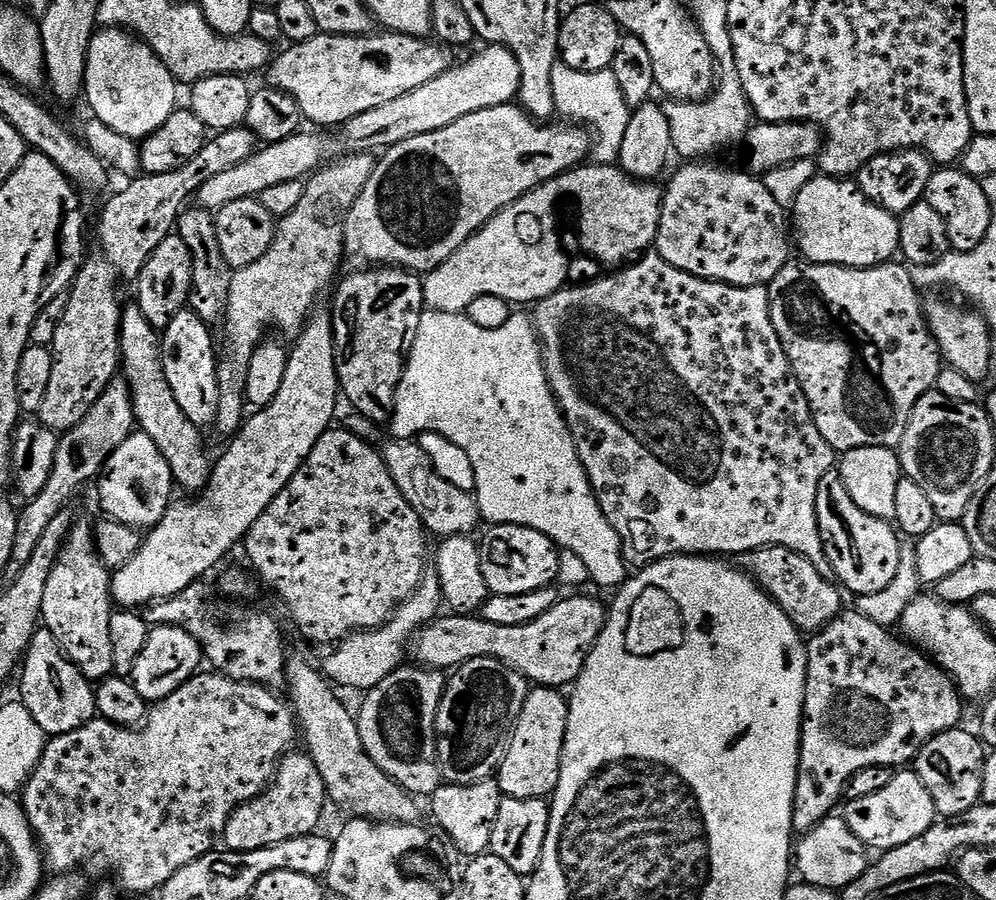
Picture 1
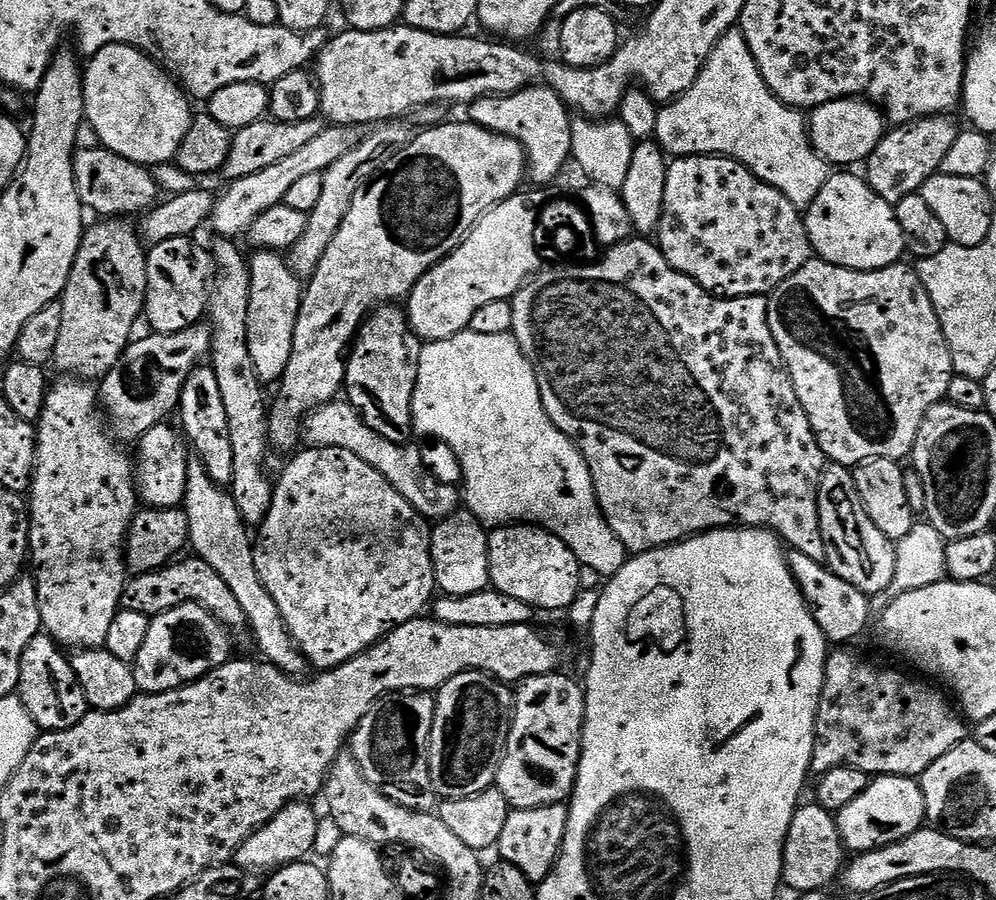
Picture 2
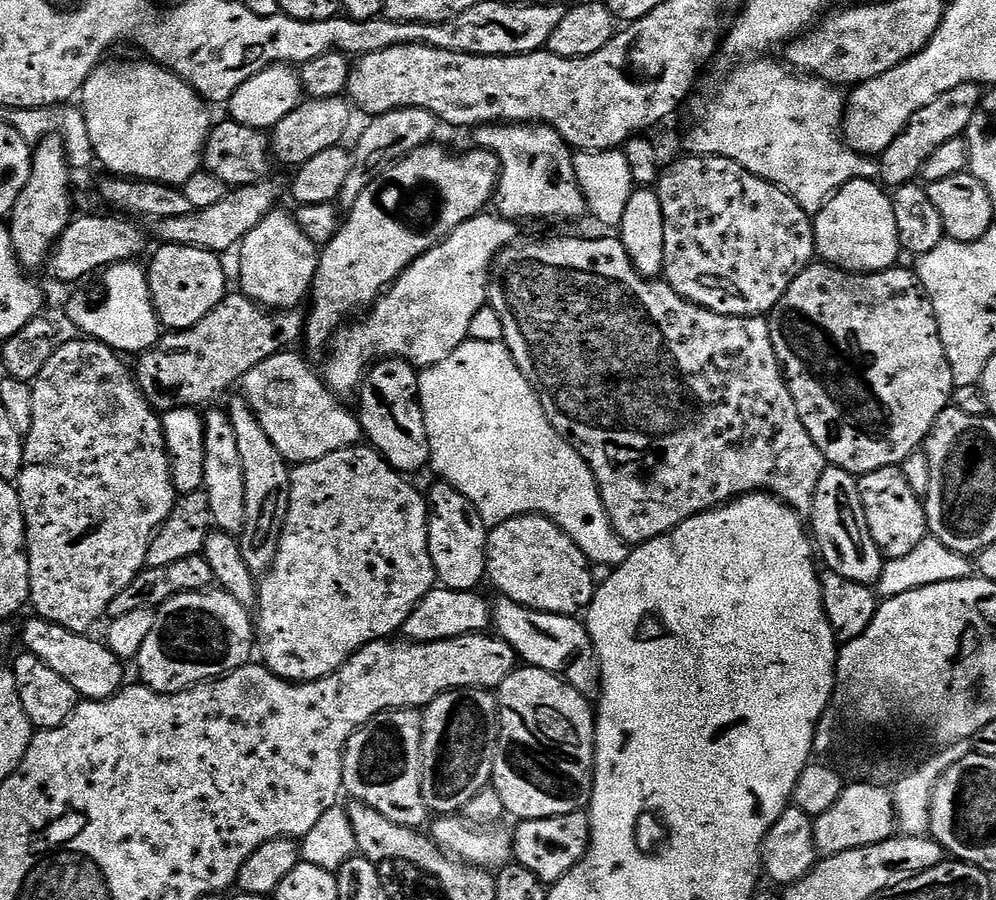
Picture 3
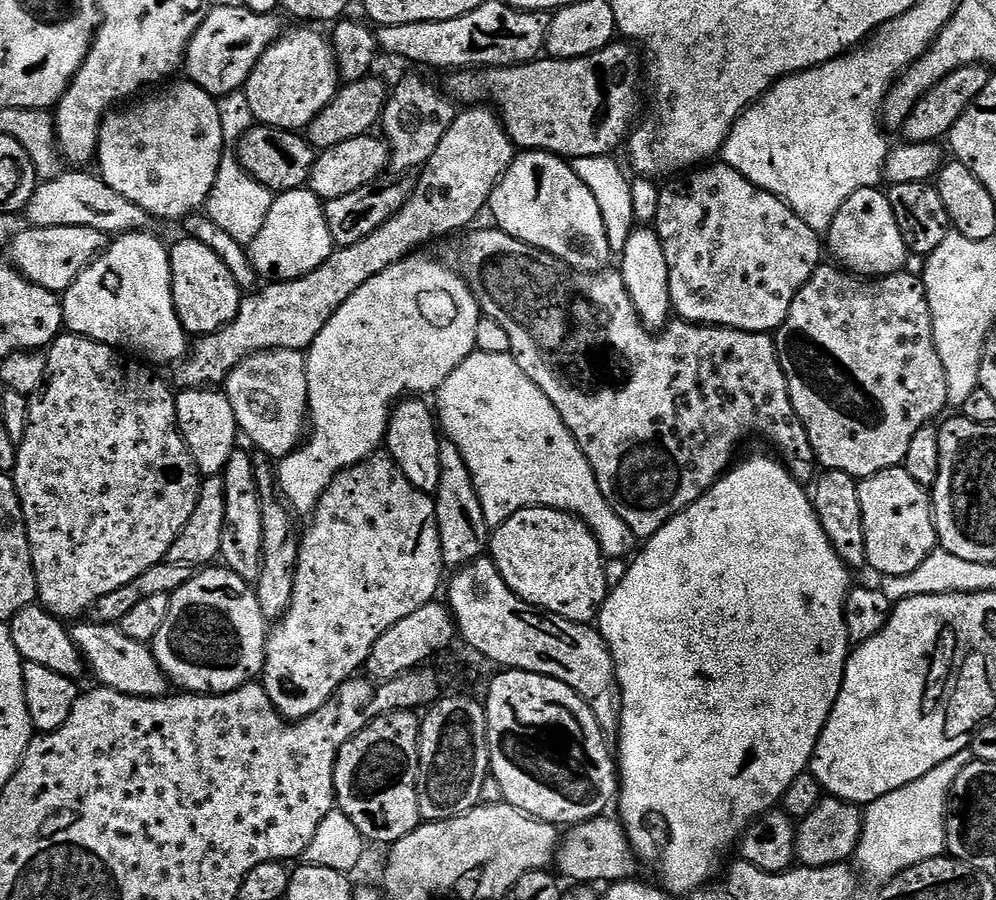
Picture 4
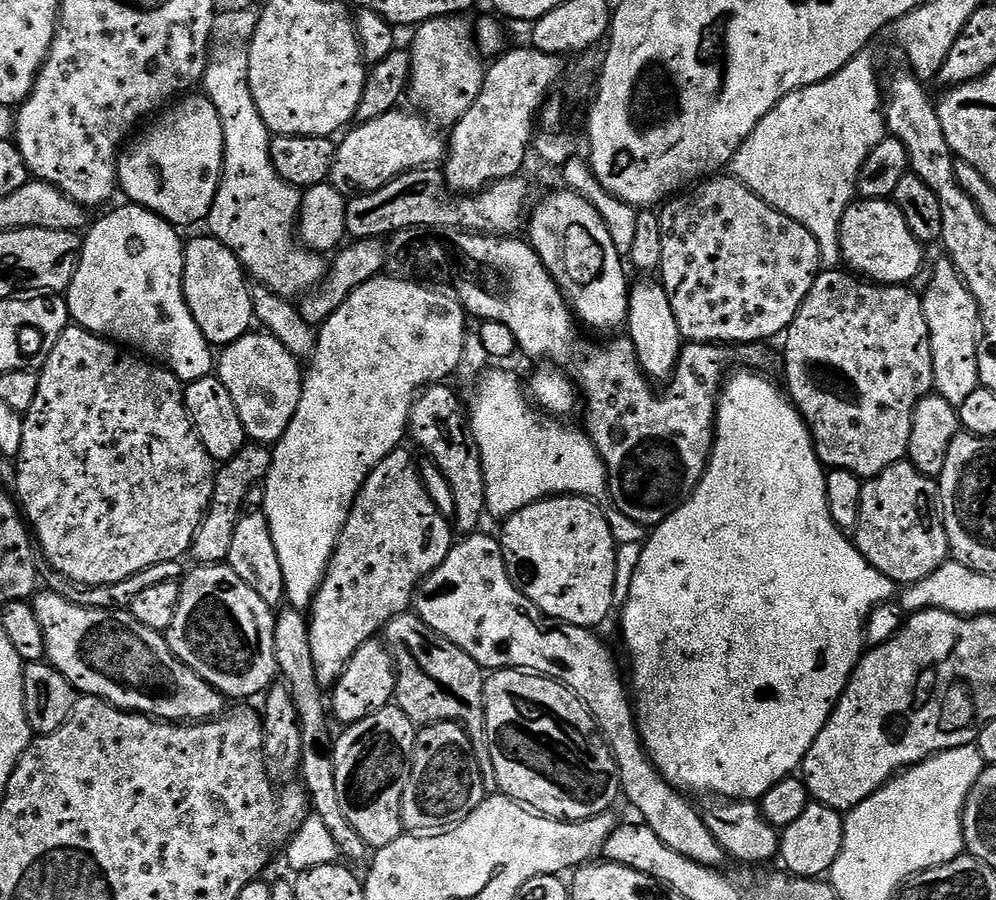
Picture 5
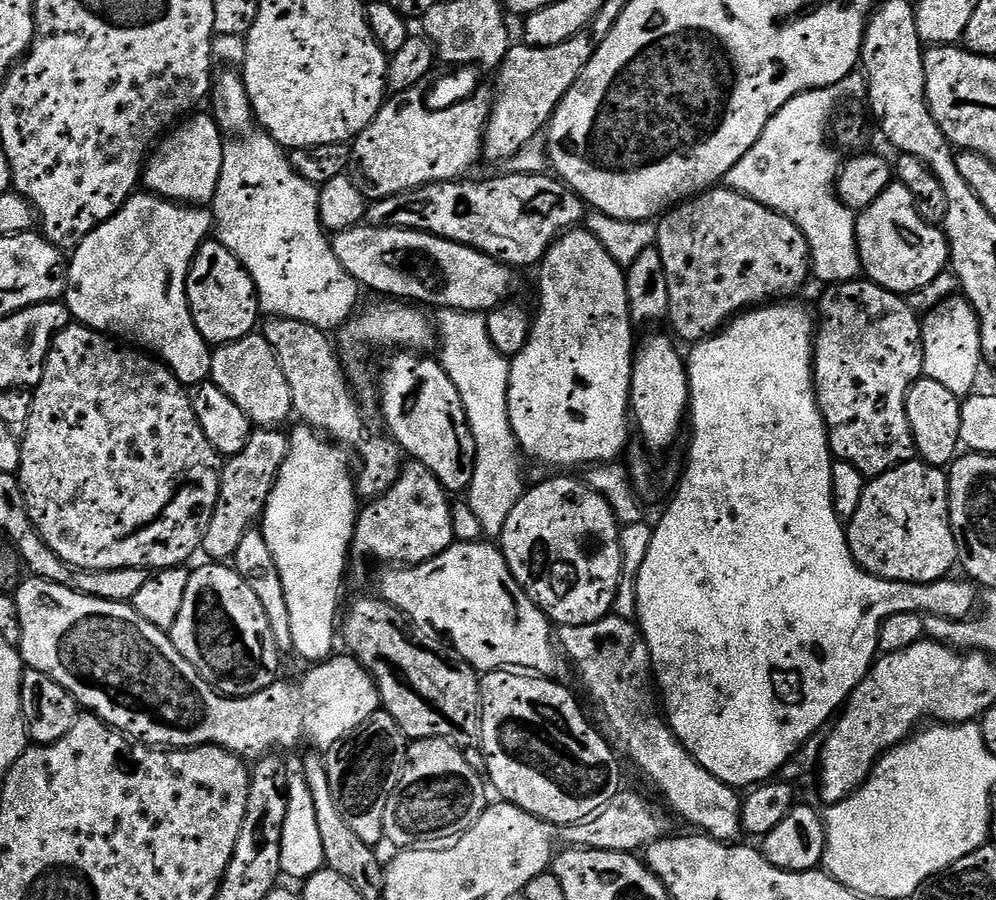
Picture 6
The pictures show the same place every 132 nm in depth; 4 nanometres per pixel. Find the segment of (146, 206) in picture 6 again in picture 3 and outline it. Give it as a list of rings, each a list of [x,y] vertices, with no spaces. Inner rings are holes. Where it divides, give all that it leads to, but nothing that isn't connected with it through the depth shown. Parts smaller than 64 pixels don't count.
[[[129,262],[127,264],[111,264],[103,269],[104,293],[100,296],[100,301],[92,305],[84,296],[76,296],[68,304],[68,316],[81,328],[85,337],[102,342],[108,348],[112,348],[117,354],[124,352],[136,352],[143,354],[149,352],[156,346],[162,335],[162,325],[156,317],[156,311],[150,298],[150,286],[148,285],[148,273],[143,267],[139,268],[139,263]]]

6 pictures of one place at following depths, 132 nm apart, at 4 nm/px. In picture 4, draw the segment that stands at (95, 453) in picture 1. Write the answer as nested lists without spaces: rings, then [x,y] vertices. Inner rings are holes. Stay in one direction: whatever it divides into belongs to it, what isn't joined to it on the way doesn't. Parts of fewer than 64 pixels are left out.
[[[468,106],[463,110],[457,111],[454,122],[450,126],[450,130],[446,130],[446,134],[442,134],[442,142],[438,142],[438,150],[434,150],[434,154],[430,154],[430,158],[424,163],[423,168],[419,169],[418,176],[420,181],[415,181],[410,198],[406,202],[406,206],[402,206],[402,210],[398,210],[398,214],[394,214],[385,224],[378,226],[378,230],[374,230],[374,234],[366,234],[366,238],[362,238],[362,242],[354,242],[354,246],[346,246],[345,248],[336,248],[330,254],[330,258],[326,262],[322,262],[322,266],[318,266],[318,270],[314,270],[310,274],[306,274],[297,280],[276,280],[268,282],[264,289],[252,290],[241,299],[238,306],[238,314],[234,314],[234,318],[226,326],[222,326],[218,330],[214,330],[210,334],[199,337],[191,345],[190,351],[183,360],[179,361],[178,367],[175,369],[175,383],[181,389],[185,388],[210,388],[220,386],[225,383],[237,366],[246,358],[250,358],[259,352],[273,352],[274,350],[294,350],[295,352],[304,352],[314,342],[314,338],[318,338],[318,334],[322,334],[322,326],[326,326],[326,322],[330,322],[330,318],[338,310],[338,306],[342,306],[342,302],[346,302],[346,298],[350,298],[350,294],[354,294],[354,290],[358,290],[358,286],[362,286],[362,282],[366,282],[370,278],[374,278],[374,274],[382,274],[382,270],[386,270],[390,266],[394,266],[399,260],[404,260],[407,256],[419,253],[423,244],[428,244],[431,240],[440,240],[443,236],[448,236],[451,232],[463,233],[469,226],[480,216],[480,211],[488,208],[488,199],[491,198],[492,192],[496,189],[496,183],[506,174],[506,170],[512,165],[512,160],[518,155],[517,149],[514,147],[512,139],[508,137],[508,132],[504,128],[504,124],[500,120],[499,115],[491,107],[488,106]]]

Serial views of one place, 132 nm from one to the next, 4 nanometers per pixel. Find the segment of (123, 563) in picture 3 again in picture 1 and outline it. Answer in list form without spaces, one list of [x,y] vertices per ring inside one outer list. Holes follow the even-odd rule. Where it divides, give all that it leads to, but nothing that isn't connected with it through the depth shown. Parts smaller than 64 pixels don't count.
[[[77,523],[68,533],[64,541],[64,551],[60,553],[54,570],[50,570],[50,578],[46,578],[46,594],[42,594],[43,627],[49,628],[58,642],[58,646],[68,657],[69,662],[78,666],[78,670],[86,679],[101,682],[114,673],[114,650],[110,643],[110,618],[114,611],[112,599],[112,578],[109,569],[96,555],[96,537],[93,529]]]

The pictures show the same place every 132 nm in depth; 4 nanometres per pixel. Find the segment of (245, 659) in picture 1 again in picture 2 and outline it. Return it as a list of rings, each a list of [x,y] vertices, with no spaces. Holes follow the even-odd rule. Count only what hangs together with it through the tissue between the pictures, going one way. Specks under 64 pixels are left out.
[[[191,558],[192,560],[177,559],[165,568],[158,569],[150,574],[138,574],[125,579],[124,589],[120,595],[120,607],[126,610],[135,610],[138,614],[146,614],[154,617],[166,610],[174,610],[183,604],[197,604],[202,610],[209,612],[218,623],[224,625],[225,629],[245,627],[242,608],[230,594],[230,588],[205,560]]]

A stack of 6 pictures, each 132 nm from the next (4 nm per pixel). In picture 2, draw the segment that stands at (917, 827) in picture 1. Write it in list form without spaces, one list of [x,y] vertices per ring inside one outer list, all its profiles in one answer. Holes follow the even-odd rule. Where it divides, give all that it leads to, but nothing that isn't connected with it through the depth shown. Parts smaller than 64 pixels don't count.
[[[877,776],[869,779],[866,790],[862,790],[862,794],[858,794],[858,798],[854,798],[854,802],[850,802],[850,806],[842,806],[842,810],[835,813],[835,818],[840,840],[849,853],[873,852],[882,846],[890,846],[925,827],[924,795],[919,783],[913,777]]]

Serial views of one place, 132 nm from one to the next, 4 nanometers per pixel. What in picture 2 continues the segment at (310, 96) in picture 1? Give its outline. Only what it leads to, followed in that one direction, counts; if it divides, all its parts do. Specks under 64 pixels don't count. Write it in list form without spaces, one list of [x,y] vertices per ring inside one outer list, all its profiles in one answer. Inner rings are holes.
[[[393,26],[380,32],[344,30],[341,36],[333,35],[314,61],[314,79],[320,88],[323,119],[332,126],[376,126],[381,122],[399,121],[404,118],[400,116],[406,115],[408,111],[409,115],[428,104],[467,106],[486,96],[510,96],[539,81],[536,79],[543,74],[544,68],[530,53],[520,49],[523,47],[497,42],[492,38],[479,40],[476,36],[468,35],[439,36],[436,32],[407,26]]]

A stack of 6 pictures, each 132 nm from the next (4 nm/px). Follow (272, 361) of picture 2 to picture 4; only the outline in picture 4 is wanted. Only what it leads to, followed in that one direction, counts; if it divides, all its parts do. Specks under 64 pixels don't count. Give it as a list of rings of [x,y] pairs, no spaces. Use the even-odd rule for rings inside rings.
[[[305,186],[279,193],[270,206],[262,230],[247,245],[248,257],[257,277],[297,280],[322,266],[334,250],[330,226],[326,226],[325,201]]]

